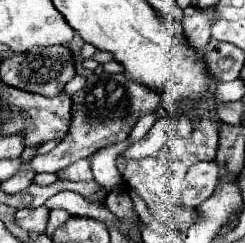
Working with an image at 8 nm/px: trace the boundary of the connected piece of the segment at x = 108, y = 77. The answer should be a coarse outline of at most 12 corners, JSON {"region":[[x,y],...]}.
{"region":[[91,74],[73,94],[69,136],[27,168],[59,172],[127,140],[159,108],[123,74]]}

